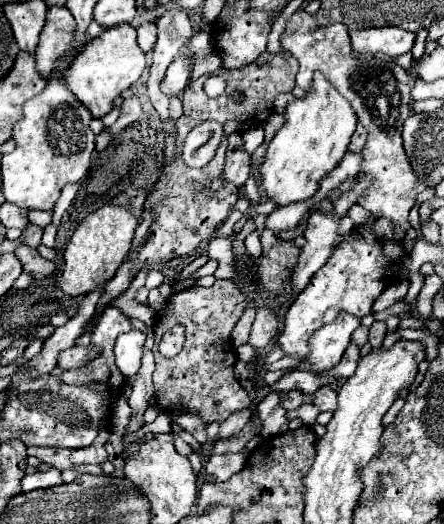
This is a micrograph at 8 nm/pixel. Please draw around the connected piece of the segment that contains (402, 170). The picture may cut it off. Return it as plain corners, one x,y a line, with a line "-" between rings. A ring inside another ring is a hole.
342,24
324,26
308,34
288,32
280,42
282,48
288,50
300,62
296,84
302,90
312,90
314,72
322,72
328,78
328,82
332,82
332,86
336,86
336,90
352,104
358,120
364,124
368,132
368,140
362,150
362,172
372,174
372,178
376,178
376,182
372,182
372,190
364,190
364,194
360,194
358,204
382,218
390,218
396,228
394,240
398,240
404,246
404,250
410,252
416,242
416,232
408,222
408,214
414,206
416,196
426,188
426,184
418,180
412,172
406,152
402,148
402,124
410,116
408,104
410,90
414,88
414,78
408,76
404,68
400,68
388,58
384,58
384,78
382,64
358,68
358,60
352,56
350,48
348,28
-
376,70
380,70
380,80
370,80
372,72
378,74

